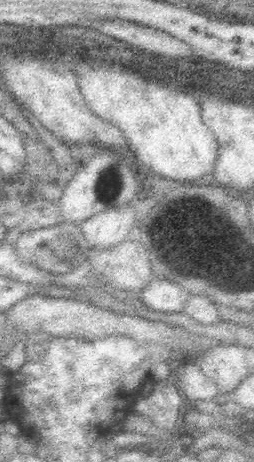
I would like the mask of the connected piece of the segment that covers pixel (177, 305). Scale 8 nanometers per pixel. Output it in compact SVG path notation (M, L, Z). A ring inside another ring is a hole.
M155 279L143 289L143 301L149 309L161 313L181 313L183 305L191 297L187 289L169 279Z

